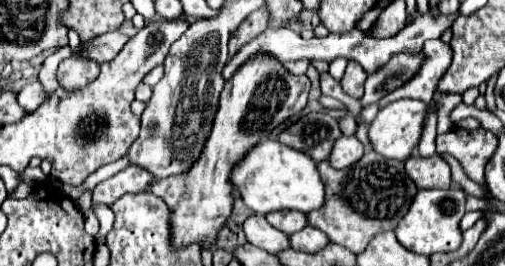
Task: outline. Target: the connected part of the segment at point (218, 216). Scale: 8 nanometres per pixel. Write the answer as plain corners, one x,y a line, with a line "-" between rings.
258,57
256,61
242,65
232,81
226,81
212,131
198,161
194,161
188,171
166,177
152,185
152,193
158,195
168,205
168,209
172,209
170,233
172,245
176,249
192,243
200,245
200,249
212,249
218,231
232,215
232,169
246,157
250,149
254,149
254,145
258,145
262,139
268,139
272,129
288,123
306,107
308,91
310,81
306,75
292,75
278,61
260,61

